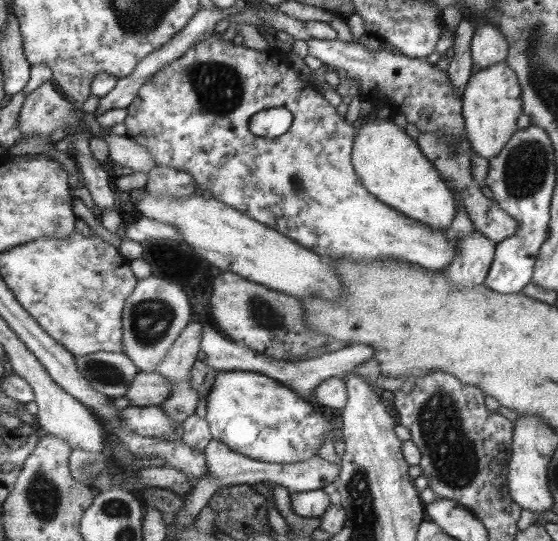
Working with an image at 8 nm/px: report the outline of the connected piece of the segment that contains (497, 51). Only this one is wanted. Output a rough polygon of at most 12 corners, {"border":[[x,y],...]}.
{"border":[[488,23],[477,25],[470,56],[479,70],[507,57],[503,33]]}

